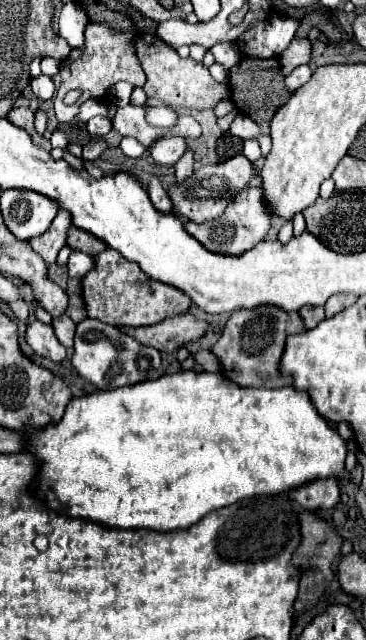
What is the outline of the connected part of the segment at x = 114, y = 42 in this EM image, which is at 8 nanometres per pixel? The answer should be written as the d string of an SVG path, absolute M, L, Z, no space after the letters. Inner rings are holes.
M89 23L85 29L85 39L87 39L87 47L85 51L71 51L71 55L61 61L61 85L57 89L54 97L54 112L57 120L61 123L69 123L78 114L81 104L89 99L103 99L107 97L109 89L113 83L117 83L119 79L129 81L131 85L145 85L145 73L139 65L139 59L135 55L135 37L137 37L137 29L131 27L129 31L119 31L113 29L105 23ZM73 89L81 91L81 98L76 104L63 104L65 95Z

